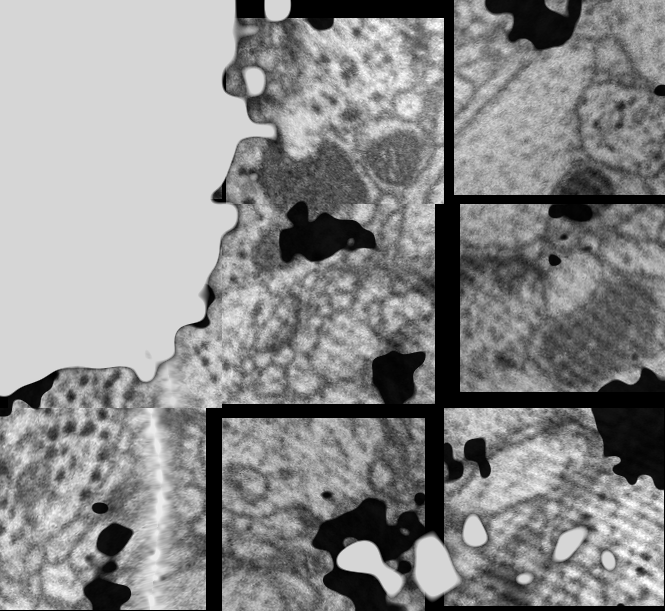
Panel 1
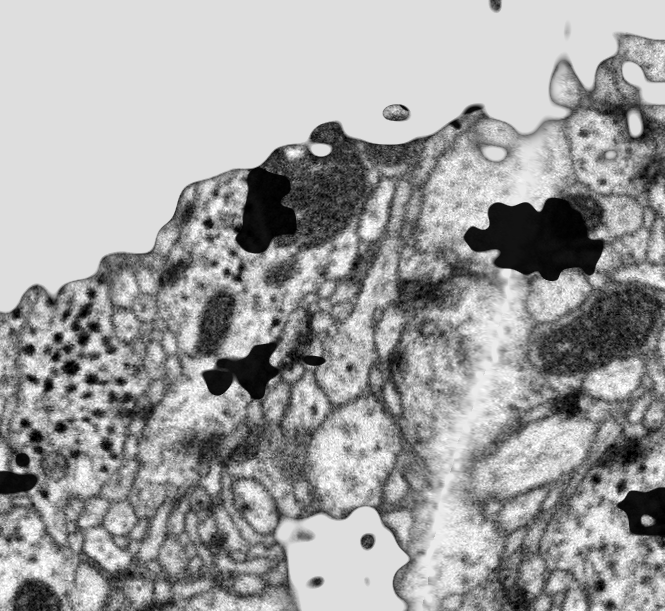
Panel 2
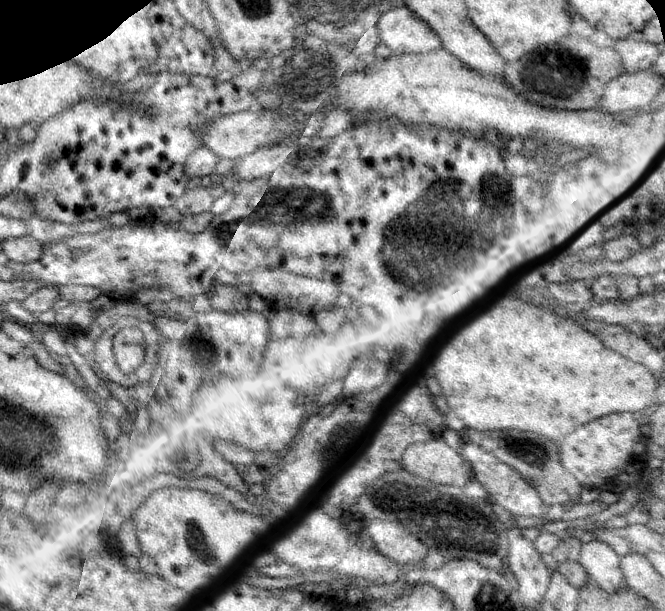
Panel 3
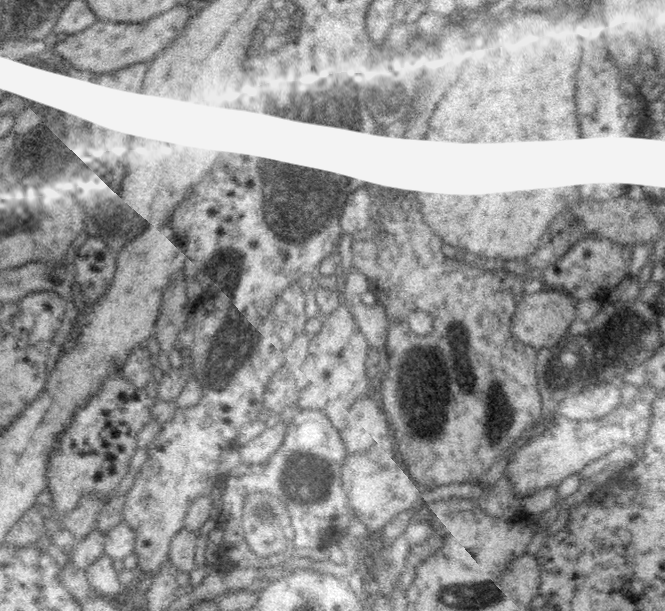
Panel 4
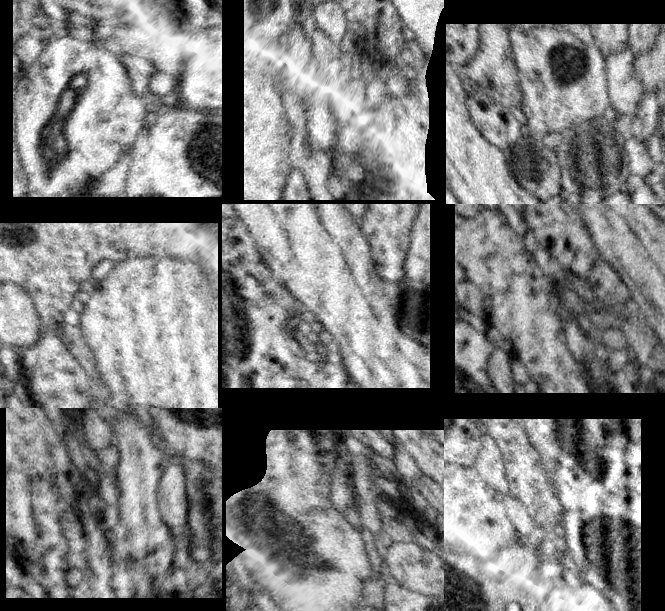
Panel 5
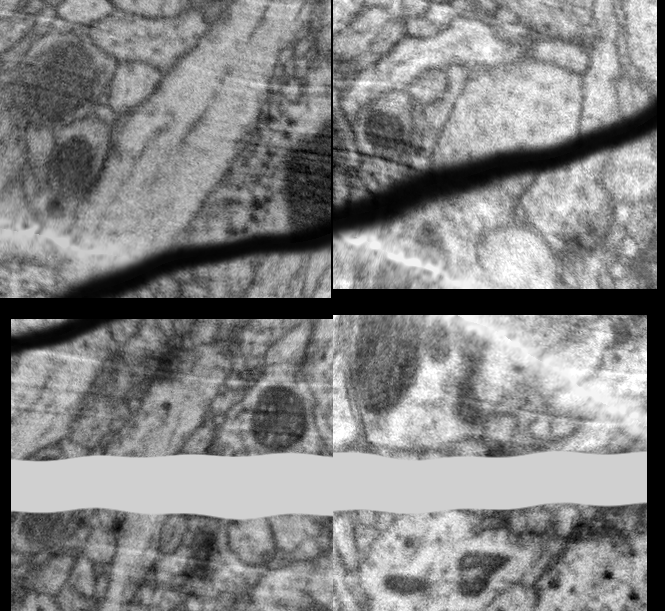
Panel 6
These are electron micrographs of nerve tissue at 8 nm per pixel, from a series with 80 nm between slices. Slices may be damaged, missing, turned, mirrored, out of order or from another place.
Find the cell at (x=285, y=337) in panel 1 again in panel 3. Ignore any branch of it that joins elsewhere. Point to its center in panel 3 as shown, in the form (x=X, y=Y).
(x=311, y=297)

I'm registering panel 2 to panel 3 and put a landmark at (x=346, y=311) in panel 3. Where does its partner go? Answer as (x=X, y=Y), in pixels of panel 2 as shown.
(x=318, y=302)

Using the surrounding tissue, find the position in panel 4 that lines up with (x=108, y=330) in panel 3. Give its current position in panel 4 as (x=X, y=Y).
(x=245, y=522)

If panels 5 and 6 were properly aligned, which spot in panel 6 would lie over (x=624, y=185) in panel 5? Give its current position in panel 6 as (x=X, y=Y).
(x=72, y=35)

